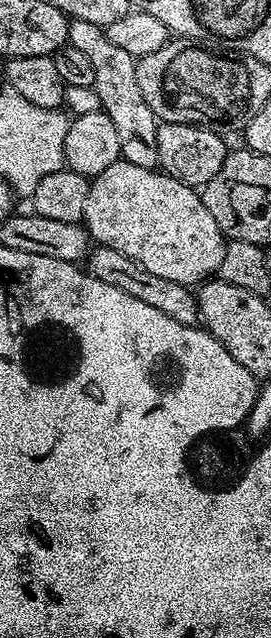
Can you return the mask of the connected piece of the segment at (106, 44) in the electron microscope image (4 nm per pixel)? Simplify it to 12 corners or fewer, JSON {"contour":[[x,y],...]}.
{"contour":[[72,20],[68,44],[94,66],[122,159],[160,163],[158,121],[138,90],[137,57],[94,22]]}

